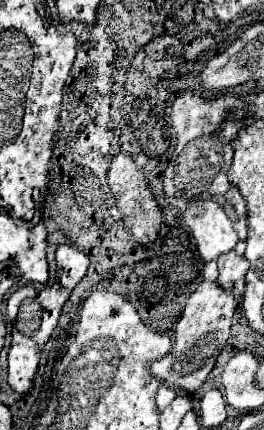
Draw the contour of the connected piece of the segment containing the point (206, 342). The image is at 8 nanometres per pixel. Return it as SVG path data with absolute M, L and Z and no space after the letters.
M218 282L198 284L198 288L188 298L184 314L178 320L174 348L162 360L152 362L150 366L154 376L168 386L178 386L188 392L196 392L210 374L210 370L214 368L218 354L226 346L230 338L230 326L232 326L232 294Z

